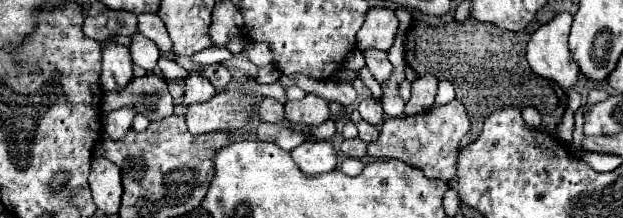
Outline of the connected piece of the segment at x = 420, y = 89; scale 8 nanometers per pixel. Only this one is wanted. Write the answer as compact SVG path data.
M425 74L413 80L411 100L405 104L405 114L421 114L433 106L439 80L433 74Z

